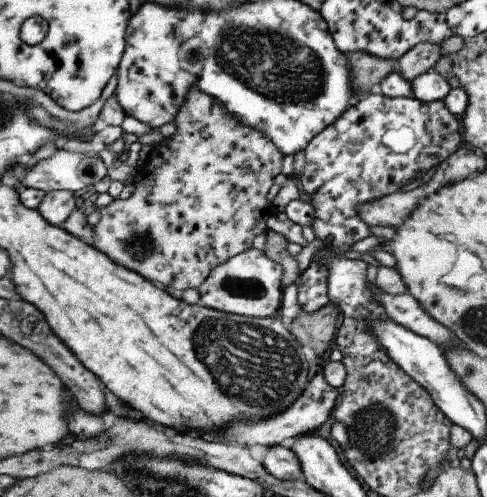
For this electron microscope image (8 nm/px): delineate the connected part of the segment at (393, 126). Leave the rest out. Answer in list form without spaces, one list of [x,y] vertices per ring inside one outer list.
[[[368,93],[353,102],[332,124],[323,128],[304,149],[306,165],[299,182],[300,188],[309,196],[313,206],[314,220],[311,220],[315,238],[322,240],[325,248],[315,253],[320,261],[310,261],[303,273],[295,280],[298,288],[298,306],[302,311],[313,313],[326,306],[328,296],[329,261],[352,250],[352,244],[371,236],[371,228],[362,220],[359,211],[366,203],[381,199],[396,192],[405,184],[423,175],[432,173],[460,147],[462,126],[459,120],[446,108],[444,101],[422,102],[416,97],[387,97]]]

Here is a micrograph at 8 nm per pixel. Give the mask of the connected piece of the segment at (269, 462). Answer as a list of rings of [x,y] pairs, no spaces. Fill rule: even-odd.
[[[281,445],[268,447],[263,460],[264,468],[280,480],[300,480],[303,478],[298,457],[289,448]]]

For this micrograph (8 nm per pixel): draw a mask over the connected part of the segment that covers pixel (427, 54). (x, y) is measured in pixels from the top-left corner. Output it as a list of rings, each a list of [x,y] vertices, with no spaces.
[[[428,41],[417,44],[398,59],[399,73],[411,83],[417,76],[432,69],[441,56],[440,45]]]

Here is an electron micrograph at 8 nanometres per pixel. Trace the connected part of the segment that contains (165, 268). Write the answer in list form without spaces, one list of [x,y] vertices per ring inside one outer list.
[[[192,87],[185,96],[182,106],[179,108],[173,123],[176,125],[176,132],[171,137],[164,137],[156,144],[149,156],[147,170],[141,180],[135,182],[135,190],[128,199],[114,199],[113,202],[100,211],[100,221],[94,226],[94,242],[92,246],[101,250],[114,262],[125,266],[130,270],[141,274],[145,279],[164,289],[169,294],[176,294],[175,290],[188,290],[198,288],[213,268],[224,264],[233,256],[244,252],[253,246],[255,236],[266,234],[268,231],[267,220],[270,215],[278,212],[272,202],[268,202],[268,190],[274,184],[274,178],[282,172],[282,160],[285,154],[278,150],[273,140],[270,140],[261,130],[244,124],[237,116],[230,114],[226,107],[213,96],[208,96],[198,87]]]

